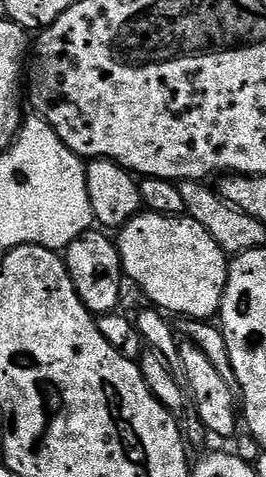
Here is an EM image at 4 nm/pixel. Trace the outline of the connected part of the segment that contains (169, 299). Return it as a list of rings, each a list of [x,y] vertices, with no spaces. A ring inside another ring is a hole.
[[[141,211],[139,216],[126,221],[115,237],[117,248],[120,249],[120,267],[123,275],[128,276],[149,296],[157,309],[171,314],[176,318],[189,320],[211,321],[220,311],[220,303],[228,281],[228,265],[230,256],[222,246],[211,237],[201,223],[183,216],[163,216],[157,212]]]

